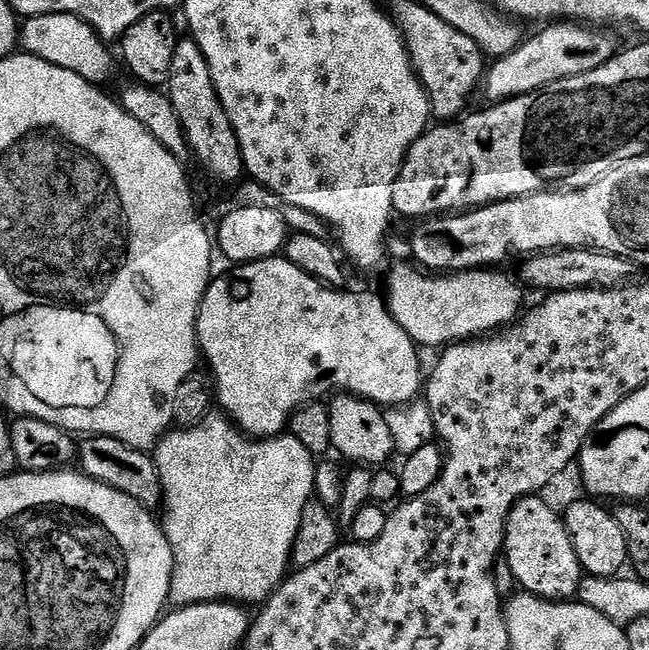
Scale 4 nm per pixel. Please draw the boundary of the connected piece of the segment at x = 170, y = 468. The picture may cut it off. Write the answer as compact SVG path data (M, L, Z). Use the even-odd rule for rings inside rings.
M209 414L197 424L180 426L175 429L154 451L158 478L162 482L164 499L162 501L162 527L166 538L170 542L170 550L174 554L174 570L168 591L168 599L176 608L187 608L189 604L211 604L213 602L235 602L241 606L248 604L263 605L264 601L279 588L286 579L292 563L292 547L298 534L298 526L302 522L302 514L308 509L308 501L313 499L316 488L317 461L298 442L298 438L281 434L267 438L249 438L223 414Z

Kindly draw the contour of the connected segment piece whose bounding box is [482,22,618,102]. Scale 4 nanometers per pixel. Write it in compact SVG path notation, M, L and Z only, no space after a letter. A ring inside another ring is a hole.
M552 22L541 27L537 36L529 35L521 40L519 46L510 54L493 59L487 65L482 81L482 93L488 102L499 102L502 100L513 100L516 96L525 96L531 92L542 92L546 86L550 86L559 80L574 78L578 74L586 74L590 70L598 70L610 57L616 55L615 31L604 26L589 26L584 22Z

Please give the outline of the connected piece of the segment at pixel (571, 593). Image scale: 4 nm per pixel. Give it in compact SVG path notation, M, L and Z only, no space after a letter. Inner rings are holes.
M539 495L518 501L510 510L504 527L502 554L509 560L517 585L523 591L541 596L544 600L568 602L577 595L582 579L578 554L566 534L566 526L559 511L555 512Z

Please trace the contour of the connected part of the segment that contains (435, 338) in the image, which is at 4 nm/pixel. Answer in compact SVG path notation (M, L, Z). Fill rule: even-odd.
M396 264L389 270L386 303L389 314L417 346L424 347L425 344L440 350L462 340L487 336L508 327L525 307L525 289L517 281L516 285L510 277L503 276L500 270L429 274L408 264Z

